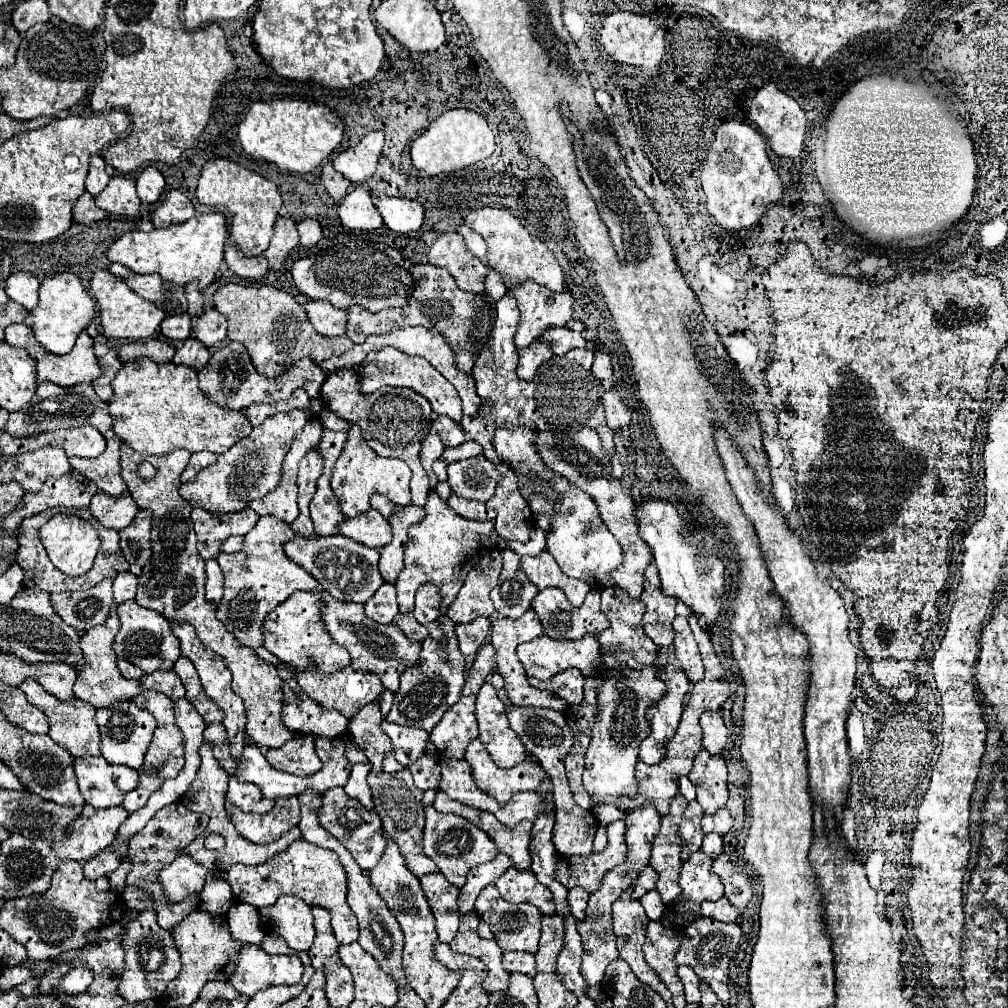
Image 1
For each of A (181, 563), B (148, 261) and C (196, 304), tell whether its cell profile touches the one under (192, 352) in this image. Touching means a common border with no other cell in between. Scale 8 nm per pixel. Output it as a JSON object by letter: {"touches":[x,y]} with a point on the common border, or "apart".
{"A":"apart","B":"apart","C":"apart"}

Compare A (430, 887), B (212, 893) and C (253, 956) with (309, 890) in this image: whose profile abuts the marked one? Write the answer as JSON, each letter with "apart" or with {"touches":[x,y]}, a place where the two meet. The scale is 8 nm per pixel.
{"A":"apart","B":{"touches":[231,889]},"C":"apart"}

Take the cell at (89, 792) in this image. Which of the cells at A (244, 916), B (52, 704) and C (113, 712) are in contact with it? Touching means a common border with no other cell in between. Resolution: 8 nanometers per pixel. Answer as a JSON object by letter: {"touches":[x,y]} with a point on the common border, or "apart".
{"A":"apart","B":{"touches":[86,756]},"C":{"touches":[117,764]}}

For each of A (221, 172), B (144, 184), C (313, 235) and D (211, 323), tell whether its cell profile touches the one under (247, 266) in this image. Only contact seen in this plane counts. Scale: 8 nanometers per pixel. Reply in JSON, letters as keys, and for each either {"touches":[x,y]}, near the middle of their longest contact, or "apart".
{"A":{"touches":[242,252]},"B":"apart","C":"apart","D":"apart"}

